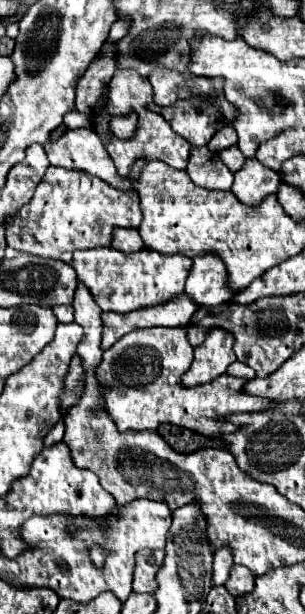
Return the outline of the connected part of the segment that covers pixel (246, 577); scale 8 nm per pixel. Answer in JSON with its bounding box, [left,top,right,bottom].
[225,566,255,596]

